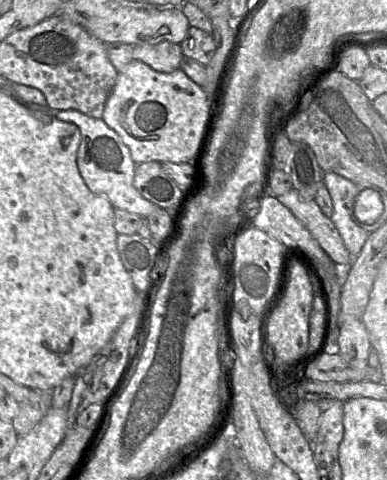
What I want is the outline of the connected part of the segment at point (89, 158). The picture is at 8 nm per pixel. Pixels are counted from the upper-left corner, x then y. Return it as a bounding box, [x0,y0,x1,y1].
[52,109,163,217]

